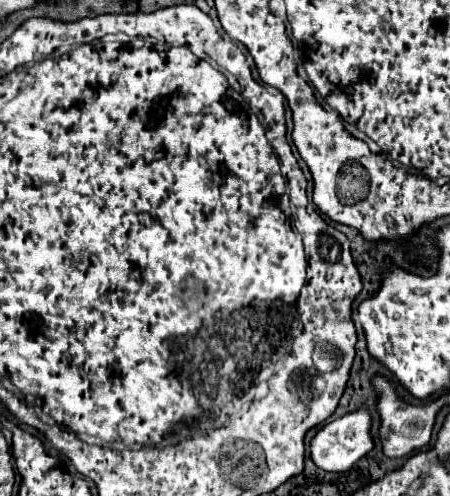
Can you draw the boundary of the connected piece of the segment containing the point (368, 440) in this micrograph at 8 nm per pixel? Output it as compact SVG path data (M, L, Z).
M363 404L359 410L345 414L343 418L337 418L329 424L325 424L311 440L311 458L313 462L327 472L347 472L353 464L357 464L367 452L371 452L375 446L371 436L371 414L367 404Z

